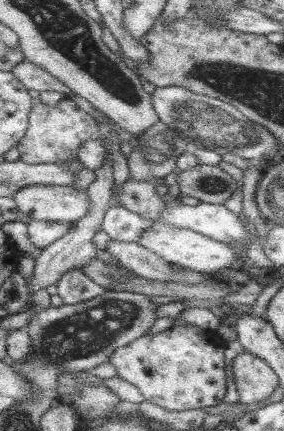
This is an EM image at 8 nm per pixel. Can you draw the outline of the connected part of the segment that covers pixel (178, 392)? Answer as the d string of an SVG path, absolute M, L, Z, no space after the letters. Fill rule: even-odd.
M196 326L171 327L154 335L146 334L113 351L109 363L115 366L116 375L141 392L145 401L156 403L169 411L187 411L216 406L225 398L228 380L225 350L225 343L215 331L203 330Z

